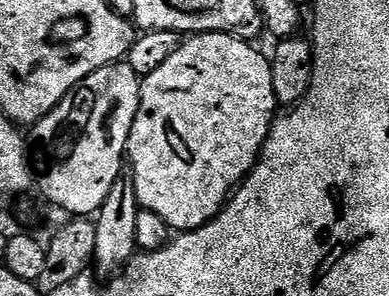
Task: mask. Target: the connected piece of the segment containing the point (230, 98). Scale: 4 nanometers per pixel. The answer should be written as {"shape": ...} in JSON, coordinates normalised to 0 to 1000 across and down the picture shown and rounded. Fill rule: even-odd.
{"shape":[[[514,108],[470,132],[442,189],[422,196],[422,209],[411,209],[411,223],[401,223],[401,236],[391,236],[391,250],[380,250],[365,270],[360,358],[355,361],[350,399],[339,412],[339,439],[324,483],[329,568],[339,584],[357,706],[375,706],[388,713],[391,723],[409,726],[429,767],[450,787],[491,784],[514,764],[524,764],[535,747],[558,736],[563,716],[578,703],[584,676],[591,672],[612,625],[653,571],[653,554],[663,544],[663,527],[674,517],[674,497],[694,449],[694,429],[707,412],[710,375],[704,378],[704,365],[712,368],[717,361],[717,345],[710,318],[702,314],[694,203],[684,189],[674,193],[643,149],[650,145],[635,142],[612,115]]]}

